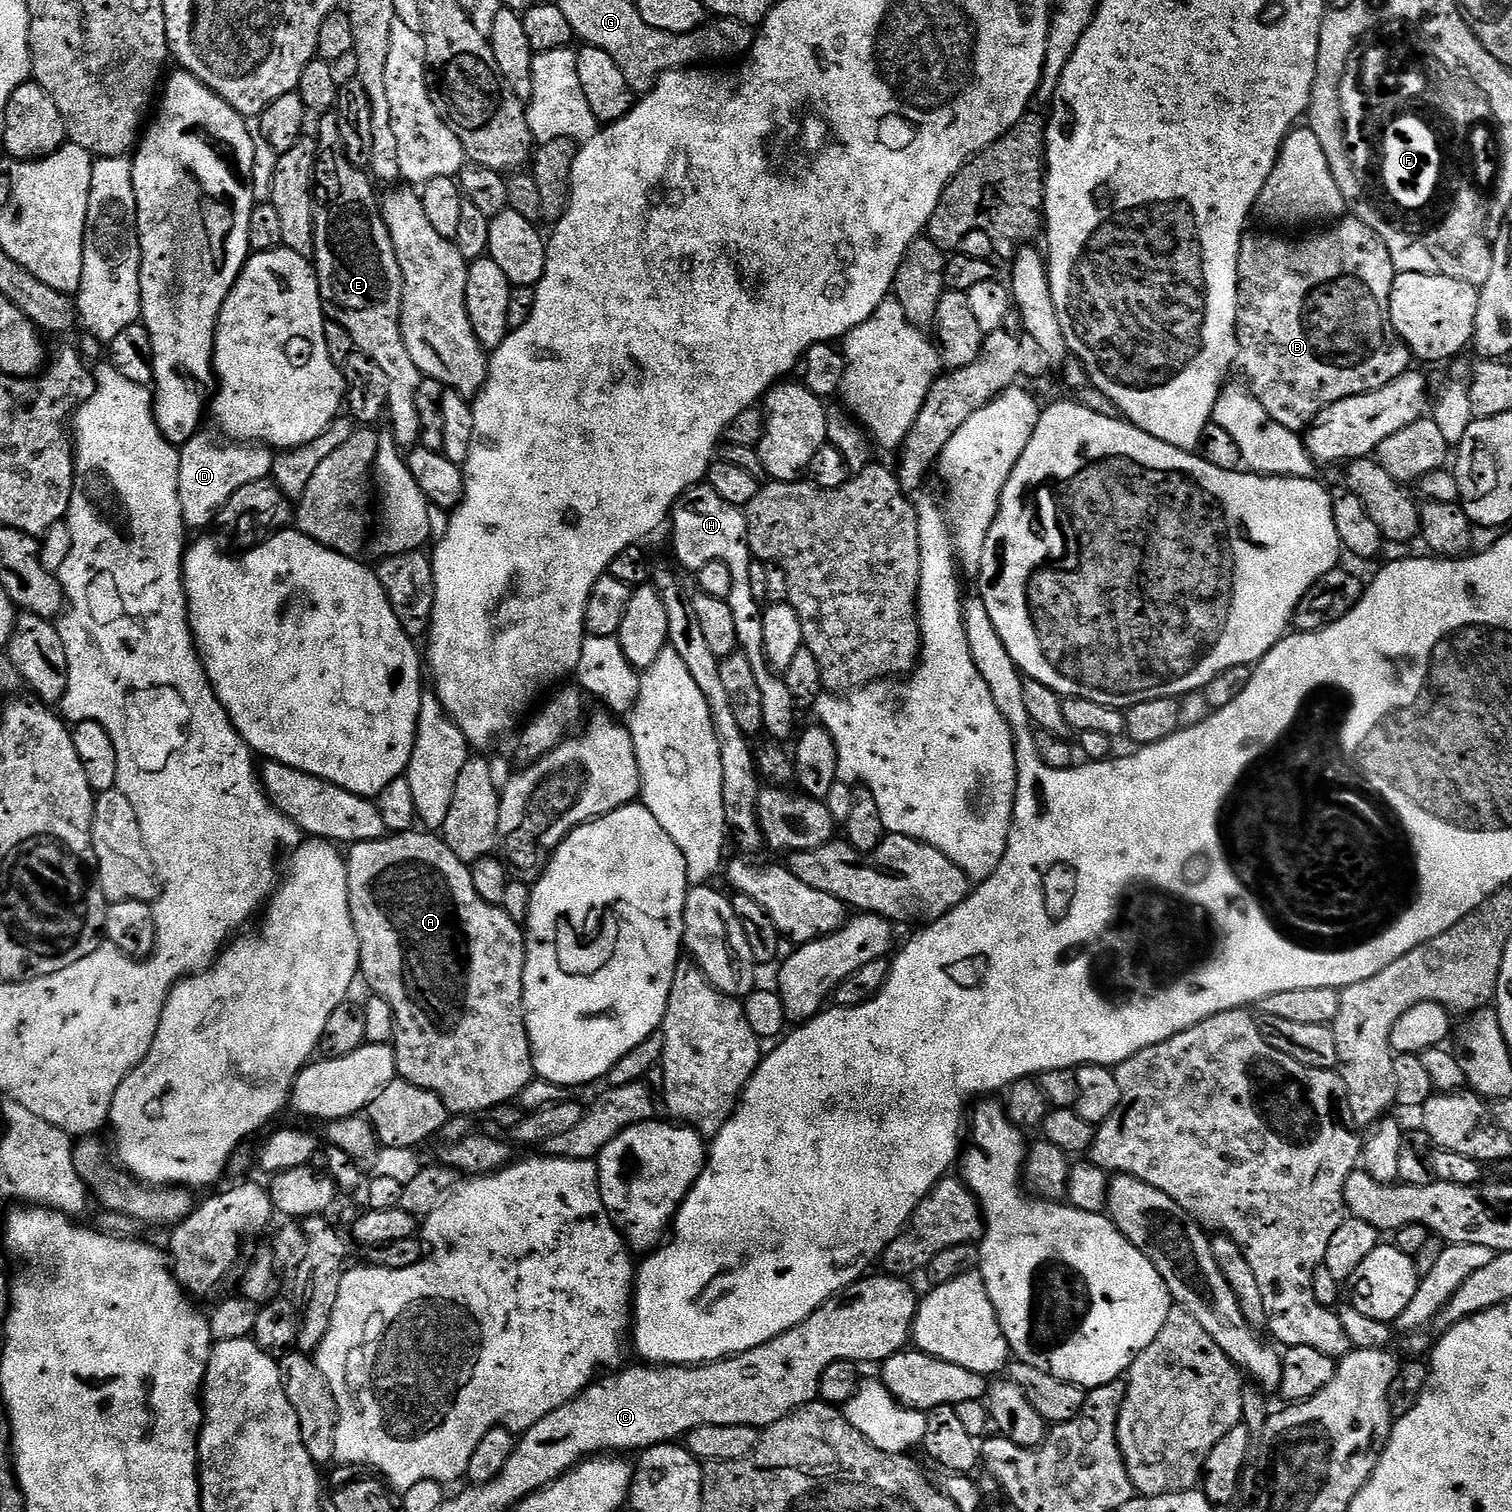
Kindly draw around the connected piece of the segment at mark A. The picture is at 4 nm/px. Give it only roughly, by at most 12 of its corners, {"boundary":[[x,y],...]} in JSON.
{"boundary":[[439,835],[347,849],[397,1077],[449,1113],[534,1080],[526,932]]}

